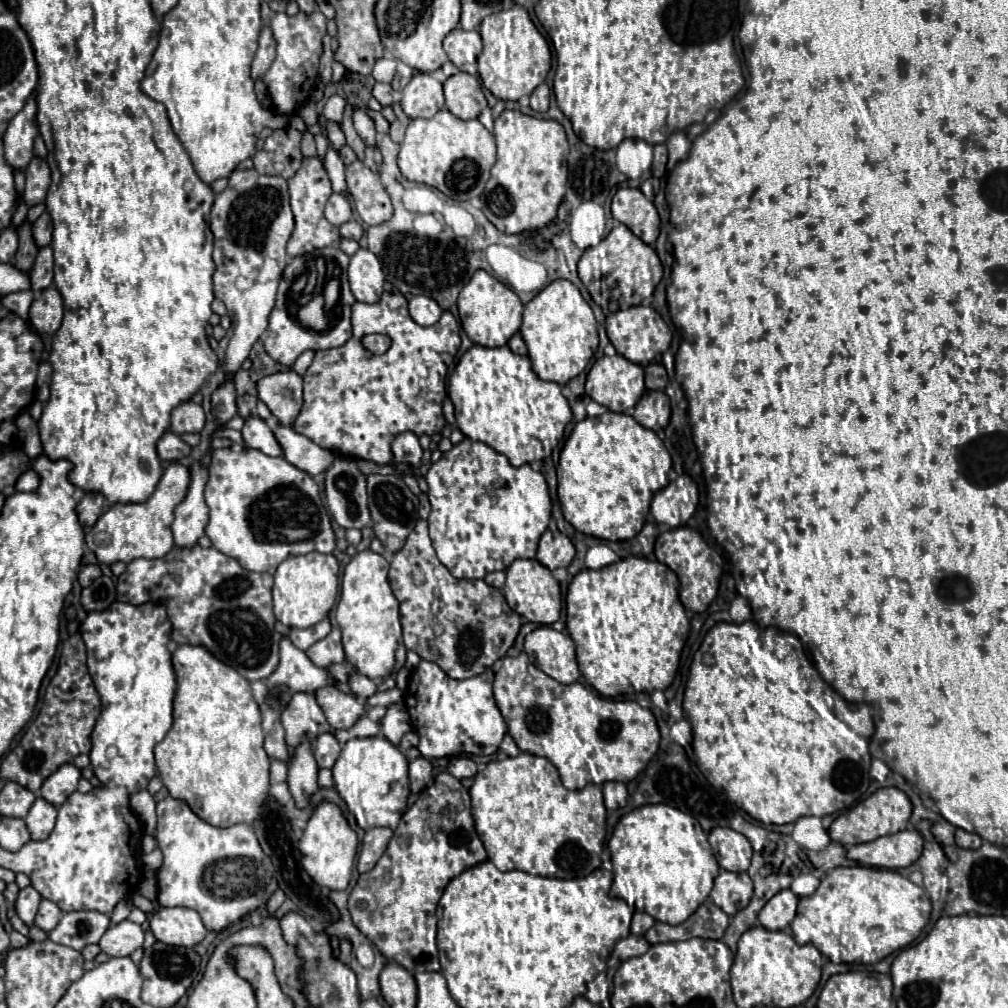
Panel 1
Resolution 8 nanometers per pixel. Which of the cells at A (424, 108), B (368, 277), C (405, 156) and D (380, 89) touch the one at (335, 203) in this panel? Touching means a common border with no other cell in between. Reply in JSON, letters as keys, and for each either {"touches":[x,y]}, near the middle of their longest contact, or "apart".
{"A":"apart","B":"apart","C":"apart","D":"apart"}

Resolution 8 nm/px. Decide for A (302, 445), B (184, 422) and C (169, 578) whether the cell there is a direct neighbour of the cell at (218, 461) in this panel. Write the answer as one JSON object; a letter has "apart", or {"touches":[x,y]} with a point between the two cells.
{"A":{"touches":[296,466]},"B":"apart","C":{"touches":[239,563]}}

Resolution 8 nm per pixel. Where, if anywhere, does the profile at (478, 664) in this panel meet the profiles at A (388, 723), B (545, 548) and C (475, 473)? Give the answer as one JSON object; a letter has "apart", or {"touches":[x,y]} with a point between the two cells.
{"A":"apart","B":"apart","C":{"touches":[441,562]}}

